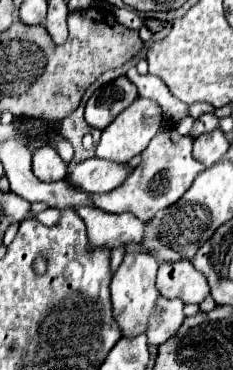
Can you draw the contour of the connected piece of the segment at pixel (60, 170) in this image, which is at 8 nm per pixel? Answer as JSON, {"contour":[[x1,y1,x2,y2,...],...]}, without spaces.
{"contour":[[44,146,42,150,34,151,32,170,44,182,58,182,58,180,64,180,66,178,68,164,62,162,62,158,56,152,56,148]]}

